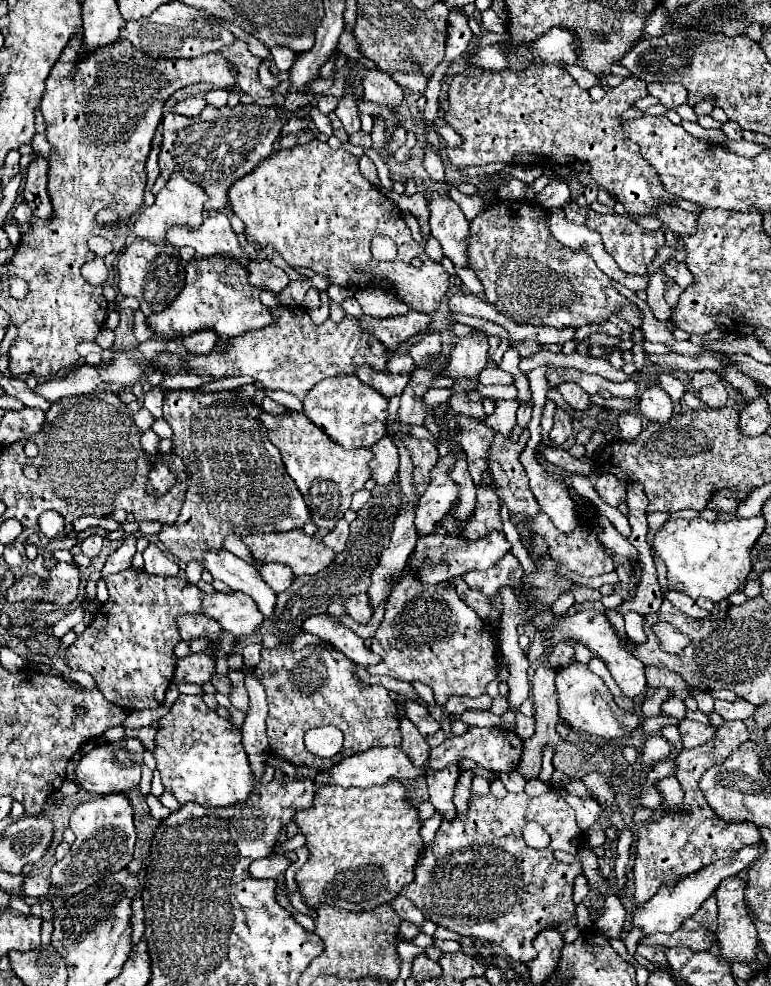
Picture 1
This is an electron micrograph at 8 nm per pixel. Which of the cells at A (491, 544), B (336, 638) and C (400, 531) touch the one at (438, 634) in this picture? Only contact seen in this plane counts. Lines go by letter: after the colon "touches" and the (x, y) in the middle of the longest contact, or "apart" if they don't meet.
A: touches (432, 583)
B: touches (375, 654)
C: touches (395, 584)

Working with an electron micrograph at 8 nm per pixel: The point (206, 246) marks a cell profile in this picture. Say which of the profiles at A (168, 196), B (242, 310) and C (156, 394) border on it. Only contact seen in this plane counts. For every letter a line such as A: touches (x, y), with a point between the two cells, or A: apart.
A: touches (182, 225)
B: touches (224, 256)
C: apart

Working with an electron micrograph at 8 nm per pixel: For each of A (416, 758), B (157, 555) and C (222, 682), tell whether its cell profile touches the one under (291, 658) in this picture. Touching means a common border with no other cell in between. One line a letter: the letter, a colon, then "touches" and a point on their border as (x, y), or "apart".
A: touches (400, 733)
B: apart
C: apart

